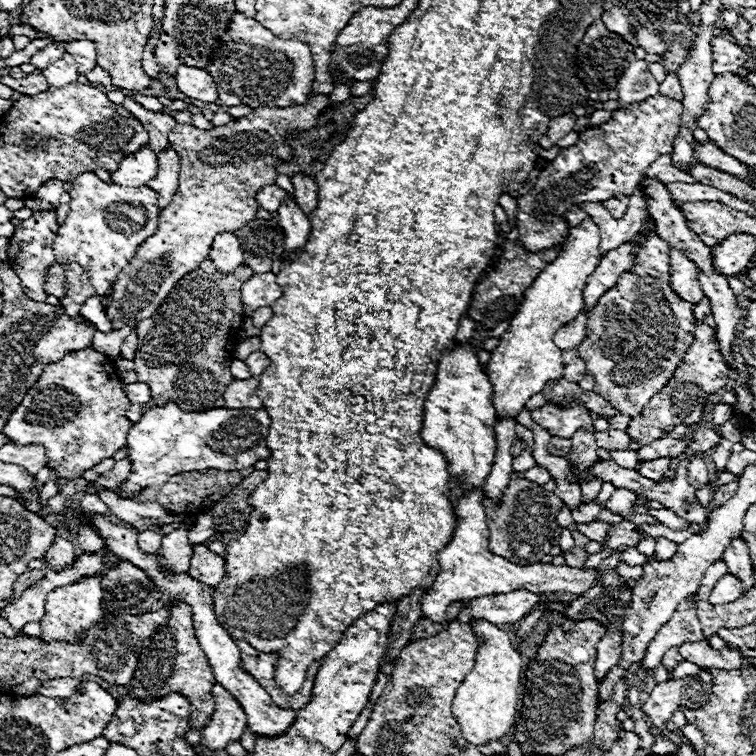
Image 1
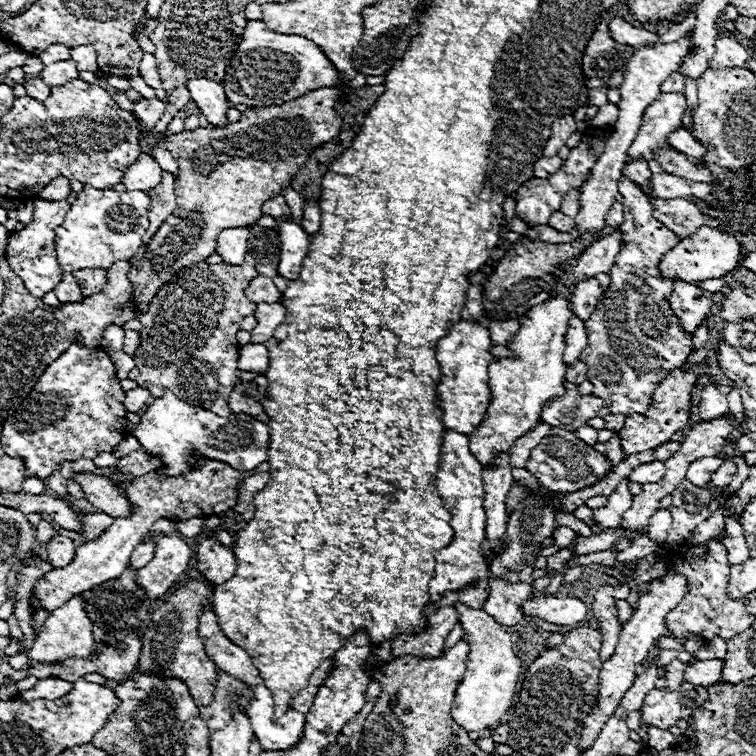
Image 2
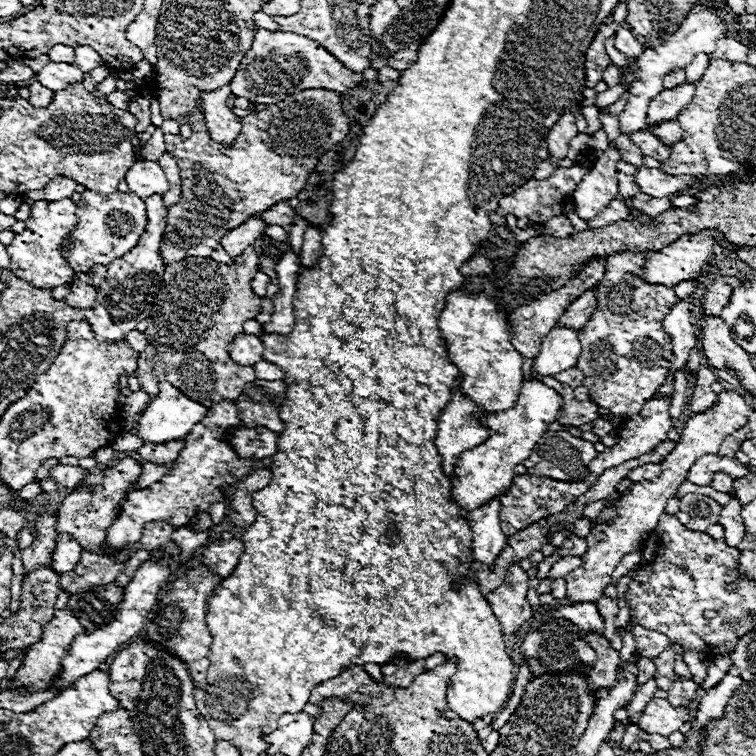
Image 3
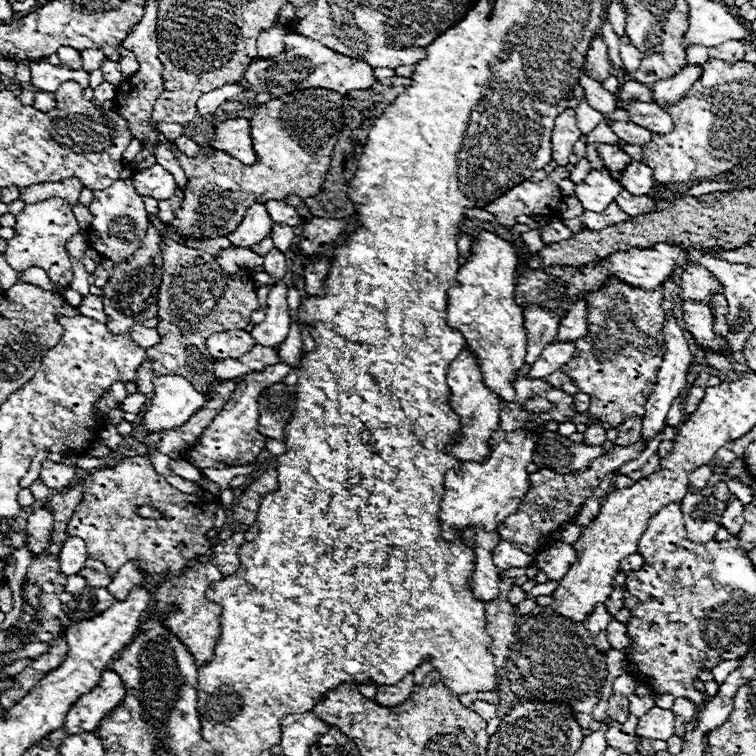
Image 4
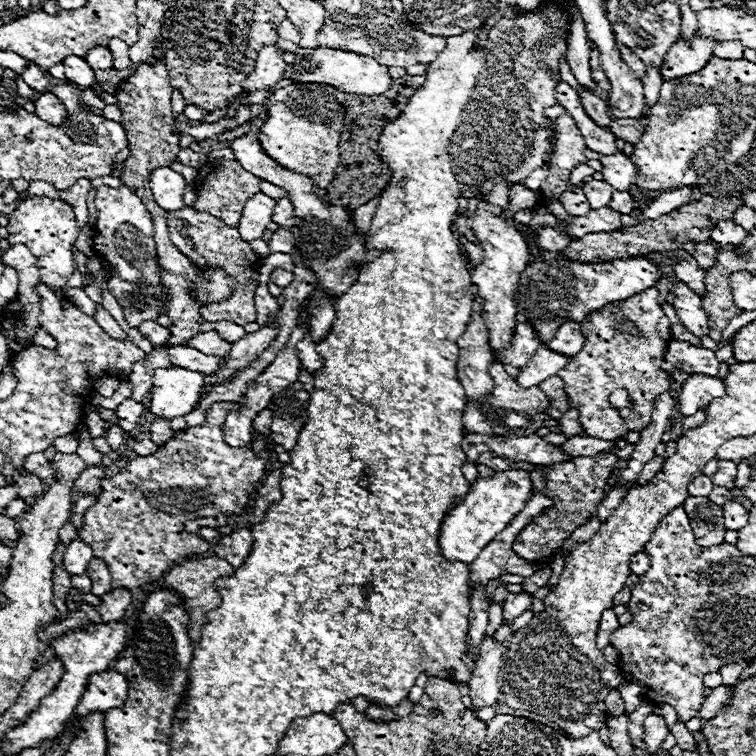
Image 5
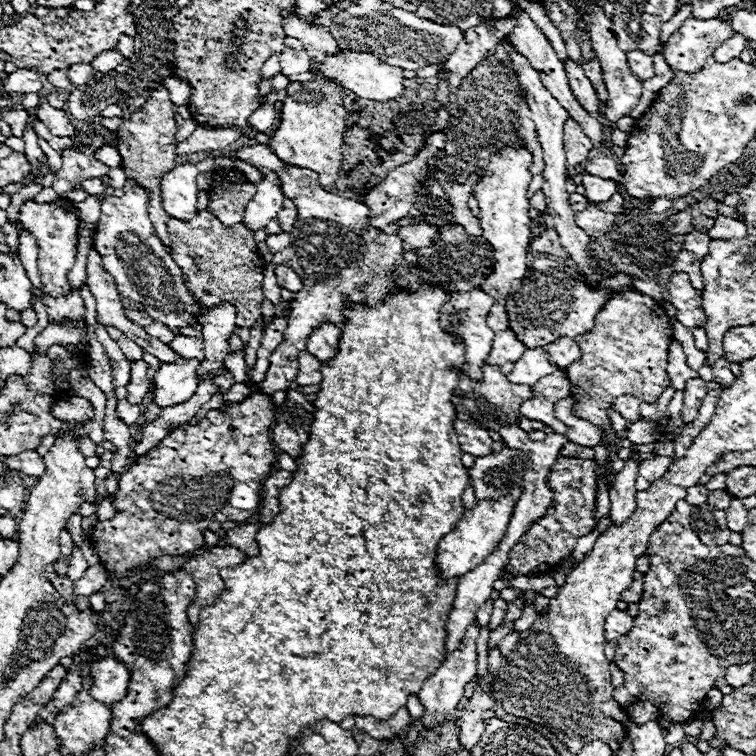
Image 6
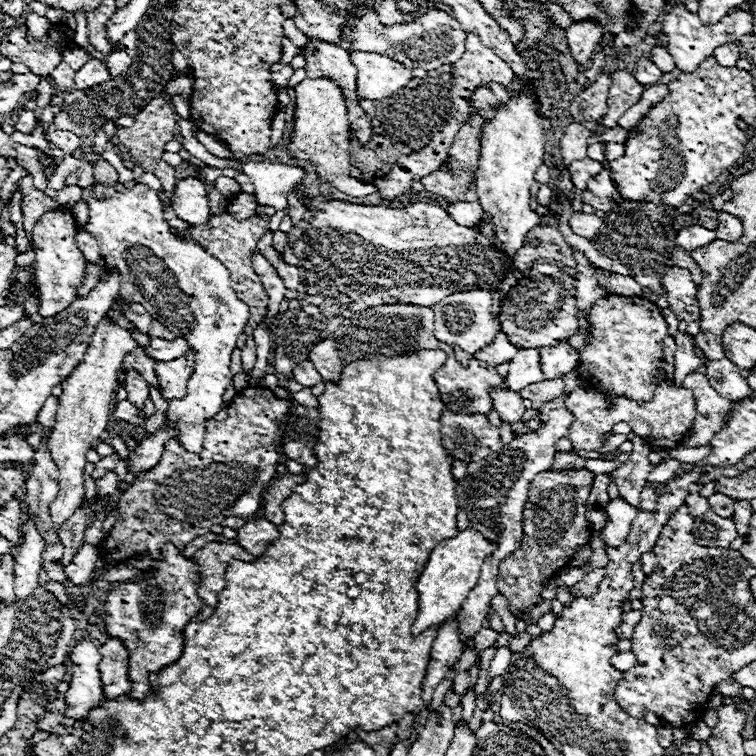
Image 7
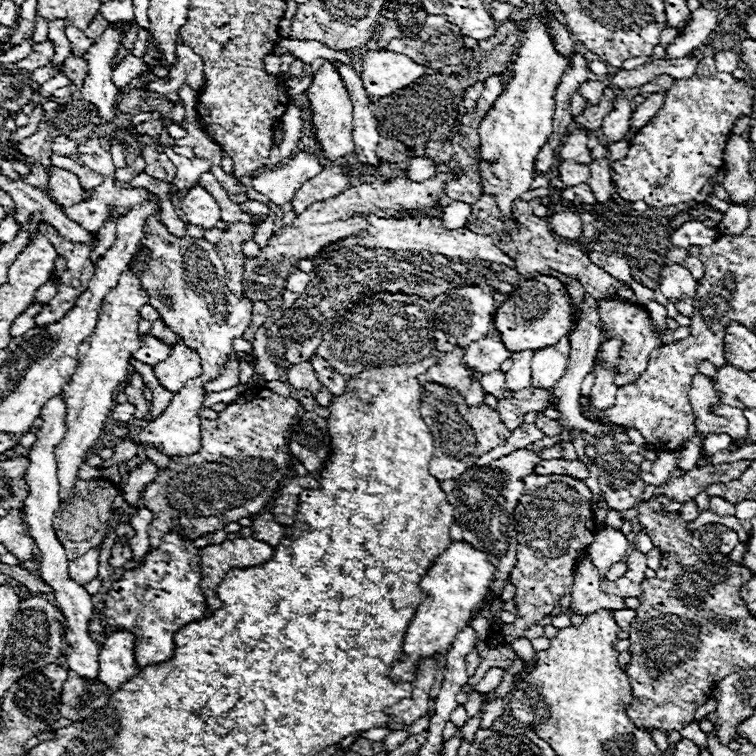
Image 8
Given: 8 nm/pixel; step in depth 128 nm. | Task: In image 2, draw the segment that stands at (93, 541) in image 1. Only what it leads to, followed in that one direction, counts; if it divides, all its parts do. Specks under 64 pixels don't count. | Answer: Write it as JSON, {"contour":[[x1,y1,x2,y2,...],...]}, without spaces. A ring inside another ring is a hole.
{"contour":[[52,474,48,480,48,486,62,498,62,500,68,500,68,504,72,504,72,498,68,494,68,488,66,488,66,478,62,474],[94,512,94,514,86,514,84,518,82,518,82,540,84,542,92,542,92,540,96,540,98,536,102,536,104,532,106,532,106,528,110,528,112,526,112,522,114,522,114,518,112,516,108,516,108,514,98,514,98,512]]}

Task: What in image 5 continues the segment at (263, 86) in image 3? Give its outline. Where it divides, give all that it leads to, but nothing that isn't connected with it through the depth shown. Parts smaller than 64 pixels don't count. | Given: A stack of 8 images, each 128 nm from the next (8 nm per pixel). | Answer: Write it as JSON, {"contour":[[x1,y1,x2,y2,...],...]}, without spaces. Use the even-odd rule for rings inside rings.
{"contour":[[326,46,318,48,300,48,296,52,296,60,292,64,286,64,284,76,292,82,310,82,310,84,332,84,344,94,366,94,366,96,378,96,384,94,390,88,392,78,388,76,388,68,378,64,376,60,368,56,360,56,354,52,342,52,332,50]]}

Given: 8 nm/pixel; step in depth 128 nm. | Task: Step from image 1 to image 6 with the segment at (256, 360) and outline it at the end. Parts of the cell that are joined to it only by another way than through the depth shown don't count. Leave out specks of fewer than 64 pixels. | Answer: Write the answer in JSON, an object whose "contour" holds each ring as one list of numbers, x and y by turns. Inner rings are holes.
{"contour":[[176,336,170,346,180,352,184,358,196,358,204,360,204,338,194,338,194,336]]}

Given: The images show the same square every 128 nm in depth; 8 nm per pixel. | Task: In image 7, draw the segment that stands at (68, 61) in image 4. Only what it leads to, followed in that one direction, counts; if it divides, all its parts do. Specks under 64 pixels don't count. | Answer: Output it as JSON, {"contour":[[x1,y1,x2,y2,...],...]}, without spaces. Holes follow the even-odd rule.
{"contour":[[96,58,88,60,76,74,74,74,74,82,76,82,76,88,78,90,86,90,86,88,92,88,94,84,100,84,100,82,106,82,110,78,104,62,98,62]]}

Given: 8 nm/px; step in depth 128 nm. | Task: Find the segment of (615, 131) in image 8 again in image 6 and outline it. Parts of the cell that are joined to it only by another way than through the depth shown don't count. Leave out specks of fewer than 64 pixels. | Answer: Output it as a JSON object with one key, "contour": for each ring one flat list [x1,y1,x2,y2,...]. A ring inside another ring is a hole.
{"contour":[[590,2,586,6,582,20,590,24,590,32,588,32,590,44,592,44,592,50,596,52,596,58,600,60,600,66,602,66,602,72,604,72,604,82,606,82,606,88,608,88,608,100,604,102,604,118,608,118,610,122,618,122,622,116,628,116,638,106,640,96,642,96,642,80,630,70,628,60,626,60,626,52,622,52,616,44,612,20,604,14,602,8,596,6,596,2]]}

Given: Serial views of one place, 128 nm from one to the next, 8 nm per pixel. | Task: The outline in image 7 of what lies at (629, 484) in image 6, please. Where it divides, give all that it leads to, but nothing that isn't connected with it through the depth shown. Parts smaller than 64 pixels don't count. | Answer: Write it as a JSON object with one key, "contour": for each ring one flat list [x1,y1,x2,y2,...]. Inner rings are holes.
{"contour":[[618,496,610,500,610,504,606,506,606,512,608,512,608,522,602,530,606,546,620,546,628,536,630,524,636,516,636,508]]}

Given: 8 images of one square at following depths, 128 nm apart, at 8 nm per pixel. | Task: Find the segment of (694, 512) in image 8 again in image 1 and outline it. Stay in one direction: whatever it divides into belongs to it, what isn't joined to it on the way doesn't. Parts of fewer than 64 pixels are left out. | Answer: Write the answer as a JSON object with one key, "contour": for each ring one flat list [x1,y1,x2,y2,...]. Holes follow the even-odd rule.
{"contour":[[692,458,690,464,688,464,688,482,694,486,694,488,704,488,708,482,710,482,710,476,708,476,708,466,704,460,700,458]]}

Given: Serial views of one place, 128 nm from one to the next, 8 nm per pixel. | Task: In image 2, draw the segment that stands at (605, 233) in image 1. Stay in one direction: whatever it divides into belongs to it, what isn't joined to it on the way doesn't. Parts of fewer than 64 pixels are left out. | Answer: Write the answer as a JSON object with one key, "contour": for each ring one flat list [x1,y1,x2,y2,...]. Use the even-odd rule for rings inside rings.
{"contour":[[570,190,570,192,564,196,560,210,562,210,564,214,568,214,568,216,576,216,578,208,580,208,580,192,578,192,578,190],[616,230,612,236,604,236,596,244,586,248,578,264,570,268,570,274,568,274,570,280,582,282,600,272,608,272,614,266,616,254,620,252,620,244,622,244,622,232]]}

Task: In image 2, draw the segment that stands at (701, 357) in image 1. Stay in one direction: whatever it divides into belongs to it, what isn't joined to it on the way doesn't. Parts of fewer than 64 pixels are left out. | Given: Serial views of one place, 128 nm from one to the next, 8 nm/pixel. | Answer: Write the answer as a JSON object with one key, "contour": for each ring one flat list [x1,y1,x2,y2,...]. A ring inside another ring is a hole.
{"contour":[[708,358,698,362,692,368,686,368,686,364,682,364,680,368,676,368,674,372,668,374,668,378,656,388,654,396,652,396,652,404,648,406,648,412,644,412,644,416,628,416,624,422,624,428,618,430,620,442,622,442,622,450,624,454,636,454,636,452,644,452,650,448,656,448,664,442,670,442,672,434,678,430,684,430,690,426,690,396,692,396,692,388,700,382,700,378,708,376,710,364]]}

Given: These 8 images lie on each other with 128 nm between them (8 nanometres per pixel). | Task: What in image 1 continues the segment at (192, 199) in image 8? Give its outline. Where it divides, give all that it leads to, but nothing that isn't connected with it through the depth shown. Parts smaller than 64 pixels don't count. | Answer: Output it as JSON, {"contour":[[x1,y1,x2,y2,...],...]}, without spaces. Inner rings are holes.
{"contour":[[144,144,144,148,136,150,132,156,124,156,124,160,120,160,118,164,118,170,114,170,110,178,120,186,142,186,152,176,156,176,156,170,156,152,148,144]]}

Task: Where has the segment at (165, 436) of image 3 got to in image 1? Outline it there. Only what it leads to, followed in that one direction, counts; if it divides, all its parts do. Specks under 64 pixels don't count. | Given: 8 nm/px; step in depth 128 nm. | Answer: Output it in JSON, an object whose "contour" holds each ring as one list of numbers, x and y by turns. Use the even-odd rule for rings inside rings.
{"contour":[[174,402,164,408,154,406,144,412,142,418,128,432,128,460,132,462,132,472,116,488,120,498,134,498,148,486,160,486,168,482,170,476,204,470,204,468,228,468,242,470,254,466,258,460,266,460,270,450,266,446,270,418,264,408,214,408,206,412,184,412]]}

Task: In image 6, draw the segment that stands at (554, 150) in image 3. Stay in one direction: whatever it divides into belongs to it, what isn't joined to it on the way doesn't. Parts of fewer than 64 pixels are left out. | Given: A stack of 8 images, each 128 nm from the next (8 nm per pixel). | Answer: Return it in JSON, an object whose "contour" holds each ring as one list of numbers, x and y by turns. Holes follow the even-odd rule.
{"contour":[[572,118,564,124,564,156,566,156,567,178,575,176,574,167,588,160,588,152,592,150,590,138,582,132,580,124]]}

